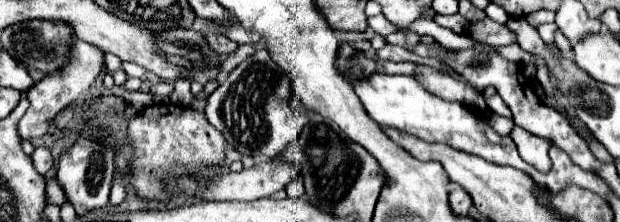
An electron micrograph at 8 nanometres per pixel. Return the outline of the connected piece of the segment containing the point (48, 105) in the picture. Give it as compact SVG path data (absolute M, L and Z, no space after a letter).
M76 39L70 49L70 57L72 57L70 63L60 73L44 77L40 83L36 83L28 91L26 97L28 97L30 105L28 105L26 113L22 115L22 119L18 121L18 137L22 141L32 141L36 137L44 137L48 133L48 125L54 119L54 115L58 111L62 111L64 107L72 105L80 95L84 95L88 91L88 87L94 83L94 79L98 77L98 73L102 71L102 53L94 45L88 45L86 41Z

